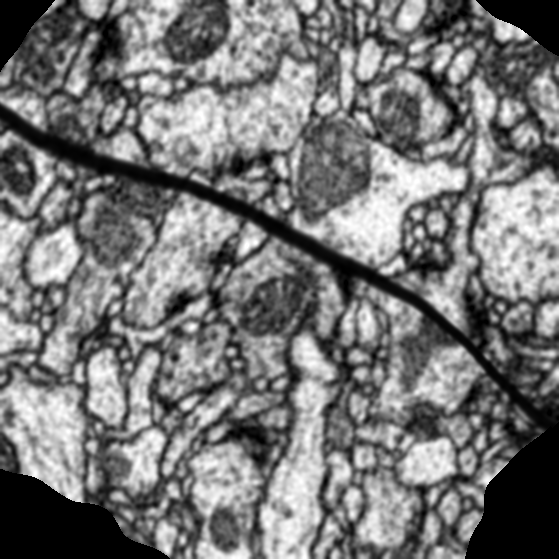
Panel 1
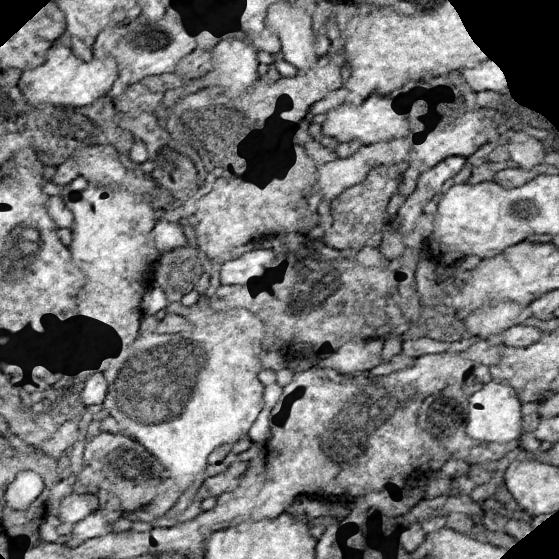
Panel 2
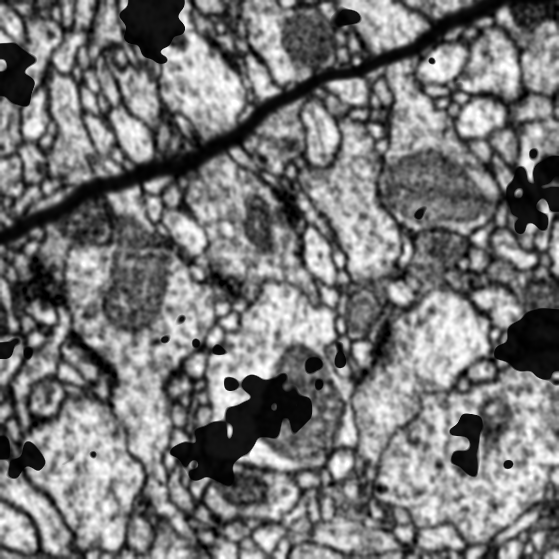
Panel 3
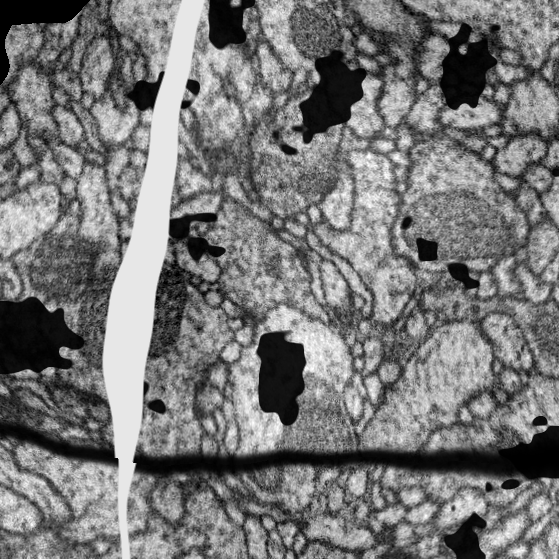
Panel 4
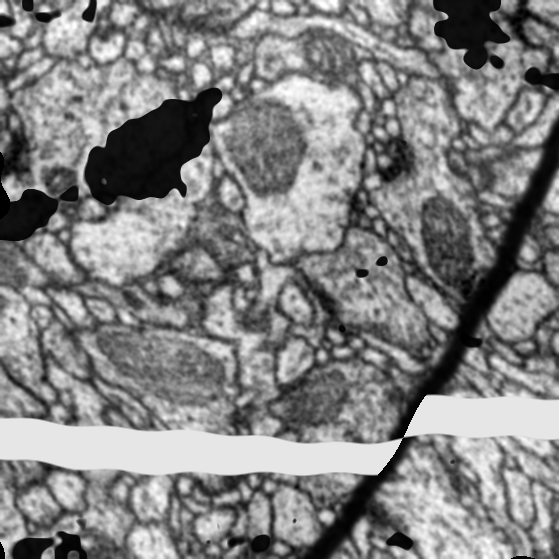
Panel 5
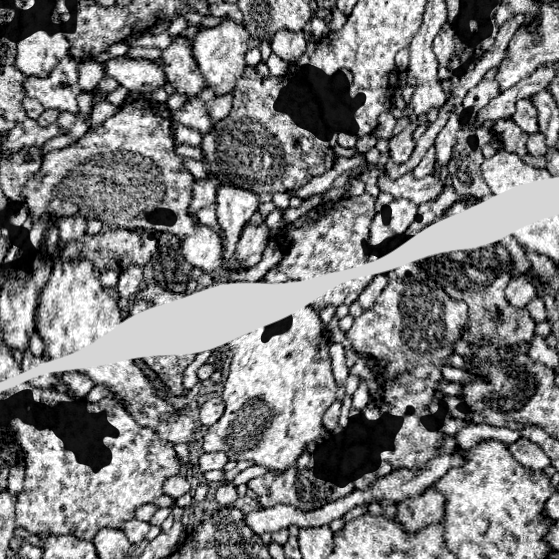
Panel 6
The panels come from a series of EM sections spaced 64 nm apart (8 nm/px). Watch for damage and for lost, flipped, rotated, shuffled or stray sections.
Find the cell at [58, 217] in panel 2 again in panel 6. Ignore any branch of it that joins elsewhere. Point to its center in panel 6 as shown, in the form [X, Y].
[78, 384]

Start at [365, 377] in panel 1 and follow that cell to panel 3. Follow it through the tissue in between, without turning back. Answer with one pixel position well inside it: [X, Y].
[172, 198]

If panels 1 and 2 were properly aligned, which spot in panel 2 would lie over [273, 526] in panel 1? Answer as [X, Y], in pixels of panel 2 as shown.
[527, 257]

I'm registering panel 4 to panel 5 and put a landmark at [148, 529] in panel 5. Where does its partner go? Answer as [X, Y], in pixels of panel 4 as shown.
[534, 118]

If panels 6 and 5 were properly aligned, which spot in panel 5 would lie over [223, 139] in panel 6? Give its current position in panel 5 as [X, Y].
[287, 413]

